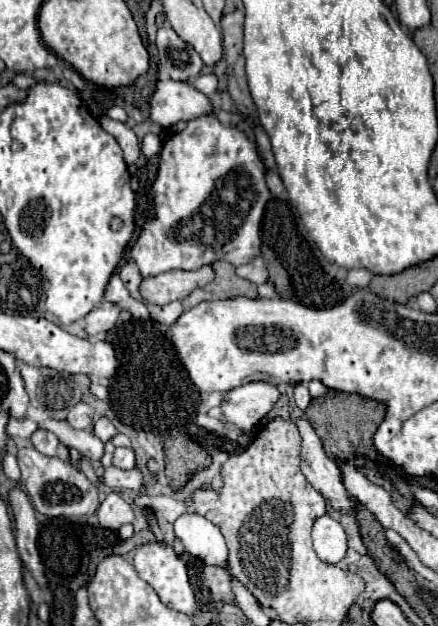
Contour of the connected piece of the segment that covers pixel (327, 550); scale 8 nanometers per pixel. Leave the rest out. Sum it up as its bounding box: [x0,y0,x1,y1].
[313,515,347,563]

